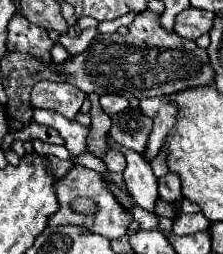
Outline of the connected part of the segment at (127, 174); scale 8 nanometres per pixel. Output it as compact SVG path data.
M118 148L124 152L126 160L128 160L128 166L124 170L124 184L132 196L132 200L136 202L136 206L148 210L148 212L154 212L154 206L156 206L156 198L158 198L158 180L154 178L152 174L152 168L148 162L144 162L144 158L140 158L140 154L132 152L132 150L124 150L124 148Z

